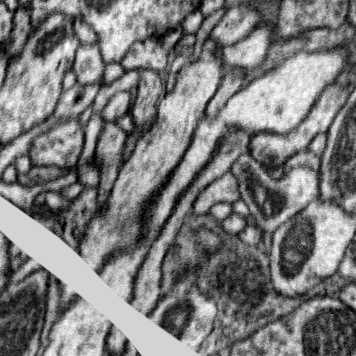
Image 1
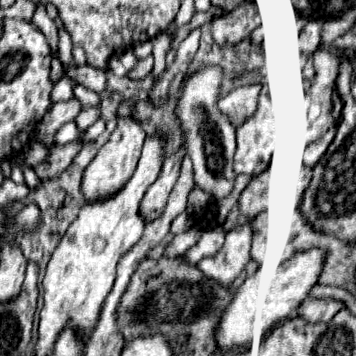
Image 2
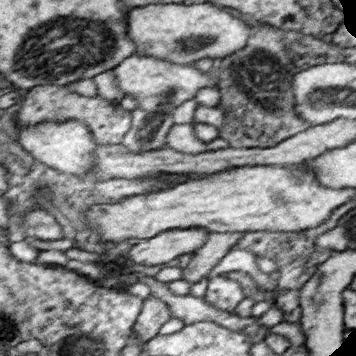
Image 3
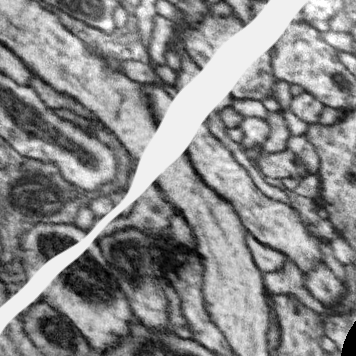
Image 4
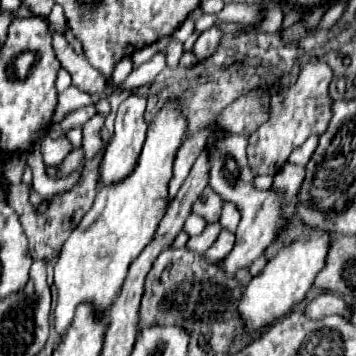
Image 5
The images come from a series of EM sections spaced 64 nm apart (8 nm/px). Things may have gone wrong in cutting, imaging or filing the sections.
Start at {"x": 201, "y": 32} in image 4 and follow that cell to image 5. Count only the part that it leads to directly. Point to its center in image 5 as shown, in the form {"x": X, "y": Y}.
{"x": 55, "y": 152}

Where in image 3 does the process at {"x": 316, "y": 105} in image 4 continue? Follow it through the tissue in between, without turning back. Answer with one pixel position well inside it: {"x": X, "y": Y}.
{"x": 154, "y": 312}

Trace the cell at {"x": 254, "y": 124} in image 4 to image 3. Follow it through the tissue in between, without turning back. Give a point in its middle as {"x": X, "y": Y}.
{"x": 167, "y": 274}

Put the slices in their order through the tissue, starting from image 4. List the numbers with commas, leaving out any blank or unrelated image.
4, 1, 3, 5, 2

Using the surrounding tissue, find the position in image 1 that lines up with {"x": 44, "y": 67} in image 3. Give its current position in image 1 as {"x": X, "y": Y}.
{"x": 355, "y": 123}

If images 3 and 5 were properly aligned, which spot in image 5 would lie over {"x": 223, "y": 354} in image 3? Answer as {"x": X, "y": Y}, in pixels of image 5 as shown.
{"x": 8, "y": 113}

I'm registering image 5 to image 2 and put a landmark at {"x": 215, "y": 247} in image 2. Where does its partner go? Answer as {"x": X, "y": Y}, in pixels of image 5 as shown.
{"x": 223, "y": 247}

